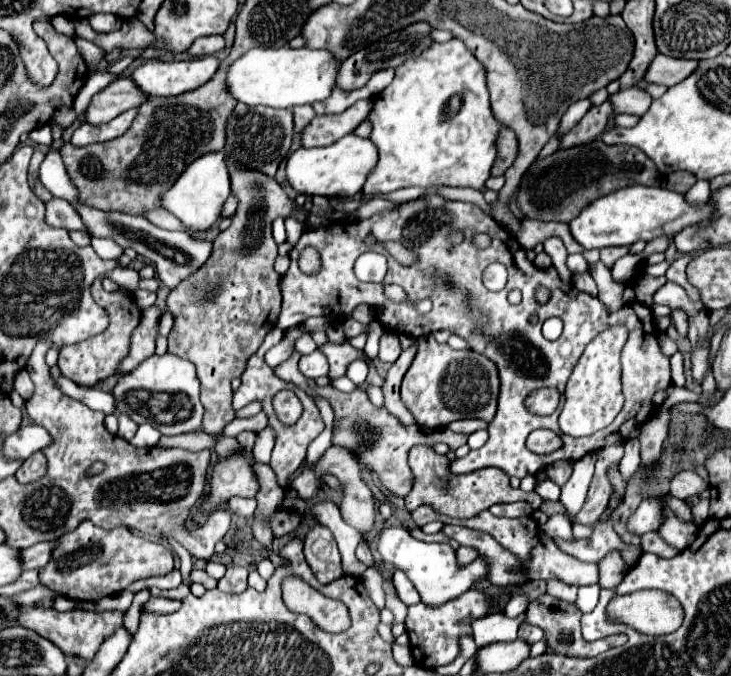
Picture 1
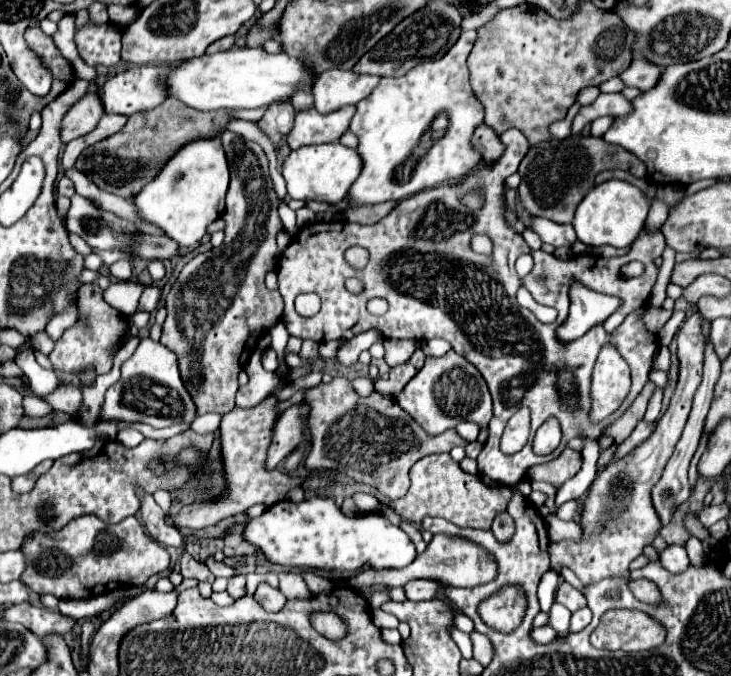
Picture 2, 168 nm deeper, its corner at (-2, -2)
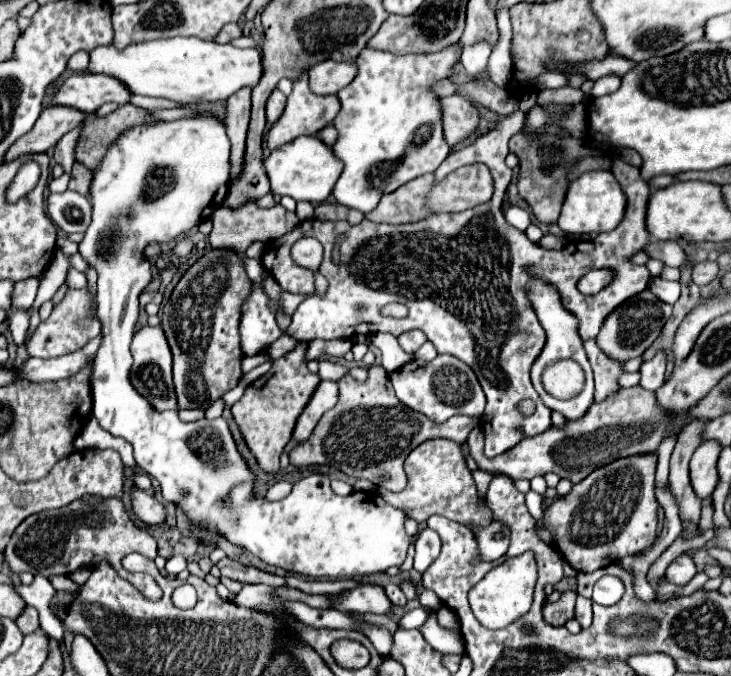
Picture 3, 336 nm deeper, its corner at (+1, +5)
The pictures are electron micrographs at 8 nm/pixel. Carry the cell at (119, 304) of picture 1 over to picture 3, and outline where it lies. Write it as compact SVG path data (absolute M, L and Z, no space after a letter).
M68 290L66 298L52 310L50 318L42 322L26 344L30 356L36 358L56 358L62 354L70 354L80 350L90 338L100 334L100 320L92 314L92 294L88 290Z

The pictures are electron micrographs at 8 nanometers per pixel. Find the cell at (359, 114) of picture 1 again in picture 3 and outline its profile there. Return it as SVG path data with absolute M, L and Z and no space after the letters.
M302 74L298 80L294 80L294 88L292 88L292 94L288 96L286 110L284 110L282 118L266 134L266 146L270 150L274 150L274 148L280 148L282 144L288 144L290 140L294 140L300 134L318 134L322 128L326 128L328 124L334 122L338 112L340 112L338 96L316 96L316 94L312 94L308 88L308 74Z

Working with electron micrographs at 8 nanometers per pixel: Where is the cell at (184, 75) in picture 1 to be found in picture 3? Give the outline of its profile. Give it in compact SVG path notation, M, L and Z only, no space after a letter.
M72 74L70 78L60 84L56 90L52 102L62 106L78 108L86 114L96 112L106 102L116 104L128 104L132 98L132 92L114 76L104 74Z

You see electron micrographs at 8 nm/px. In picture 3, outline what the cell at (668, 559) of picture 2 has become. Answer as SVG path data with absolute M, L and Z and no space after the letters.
M680 554L666 570L666 578L674 584L686 584L696 574L696 566L690 556Z

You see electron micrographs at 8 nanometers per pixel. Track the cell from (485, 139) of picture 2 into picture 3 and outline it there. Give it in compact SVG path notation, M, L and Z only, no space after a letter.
M460 94L442 98L444 102L444 138L450 148L456 150L468 142L468 136L476 132L480 124L478 108Z

